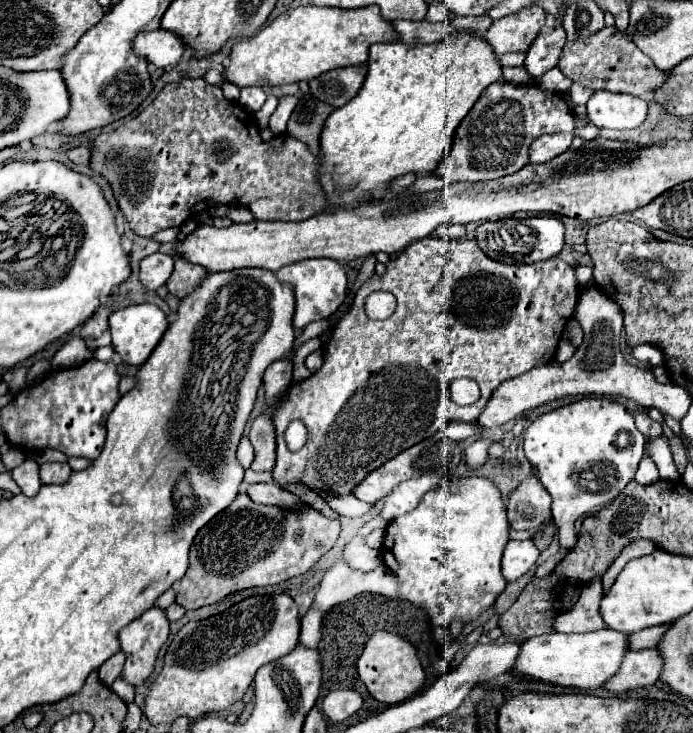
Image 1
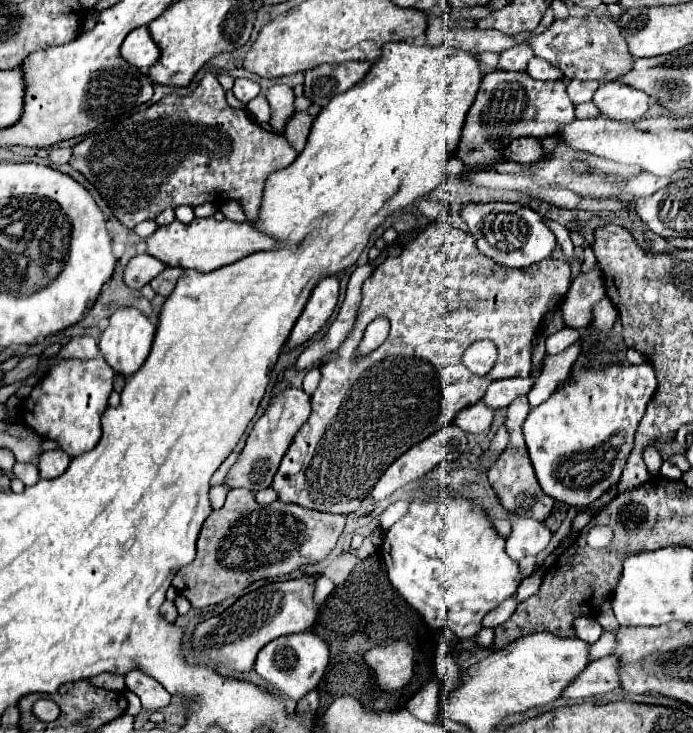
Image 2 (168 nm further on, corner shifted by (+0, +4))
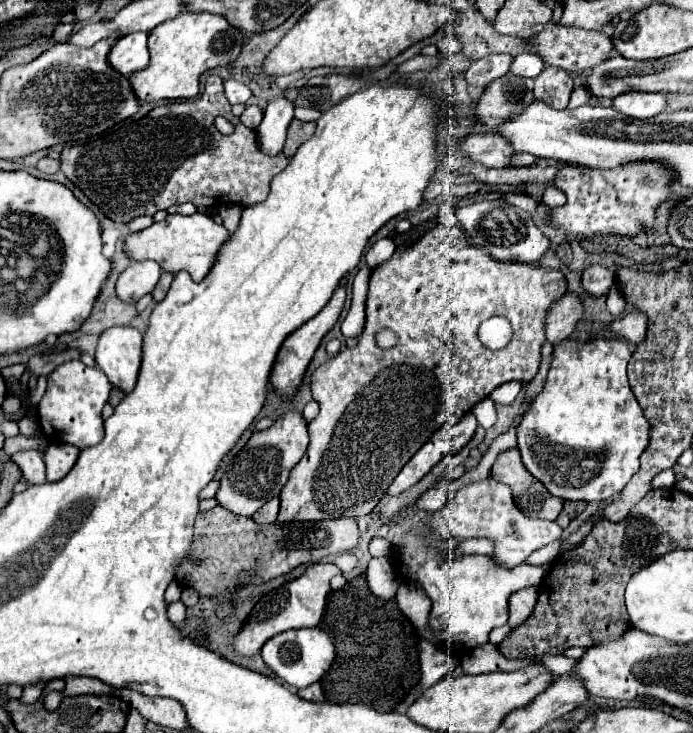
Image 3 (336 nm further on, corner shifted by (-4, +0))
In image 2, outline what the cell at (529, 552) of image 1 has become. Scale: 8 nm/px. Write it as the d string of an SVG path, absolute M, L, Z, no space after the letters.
M510 516L512 520L512 534L506 538L506 552L512 560L522 560L526 554L540 554L550 542L550 530L530 518Z

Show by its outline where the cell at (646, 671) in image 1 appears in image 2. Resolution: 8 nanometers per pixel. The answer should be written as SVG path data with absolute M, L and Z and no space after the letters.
M614 654L600 660L592 660L590 666L562 692L562 698L566 700L592 698L596 694L606 694L620 688L618 684L620 668L622 668L622 662Z

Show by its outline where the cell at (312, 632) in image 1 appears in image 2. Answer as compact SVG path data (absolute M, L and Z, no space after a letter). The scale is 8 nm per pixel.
M318 578L316 580L316 590L314 590L314 604L316 604L316 608L320 608L320 604L328 598L328 594L334 590L334 584L332 584L332 580L328 580L328 578Z

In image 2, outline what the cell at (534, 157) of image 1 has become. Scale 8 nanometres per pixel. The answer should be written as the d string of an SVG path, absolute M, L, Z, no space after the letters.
M518 138L504 150L504 154L510 162L518 162L518 164L538 162L540 158L544 158L542 140L538 140L538 138Z

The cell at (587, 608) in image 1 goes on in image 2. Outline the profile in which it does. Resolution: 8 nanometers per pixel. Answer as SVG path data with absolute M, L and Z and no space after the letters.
M582 616L578 620L574 620L574 630L576 630L576 636L582 638L584 642L596 642L600 636L602 636L602 626L598 624L596 618L592 616Z

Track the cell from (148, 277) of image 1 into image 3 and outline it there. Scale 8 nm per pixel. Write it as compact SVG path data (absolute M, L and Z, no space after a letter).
M136 262L120 274L116 280L116 296L124 304L138 302L144 294L150 294L160 278L160 266L156 262Z

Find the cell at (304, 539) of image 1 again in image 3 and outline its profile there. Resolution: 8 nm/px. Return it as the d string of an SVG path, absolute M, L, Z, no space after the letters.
M216 506L208 512L202 512L196 516L194 524L194 548L190 548L190 556L182 560L176 568L176 582L180 586L190 586L194 588L200 596L214 596L214 594L224 594L232 592L238 586L240 572L242 570L256 570L258 574L250 576L250 584L262 584L270 582L272 578L278 578L282 574L288 574L300 564L314 564L326 556L350 552L358 546L360 542L360 530L354 518L338 518L338 520L322 520L322 522L294 522L294 524L256 524L252 518L242 518L232 512L228 512L222 506Z

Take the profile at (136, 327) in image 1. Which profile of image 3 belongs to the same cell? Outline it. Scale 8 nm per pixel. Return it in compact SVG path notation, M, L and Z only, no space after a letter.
M132 326L106 330L100 334L94 360L114 388L124 394L132 392L142 360L142 334Z

